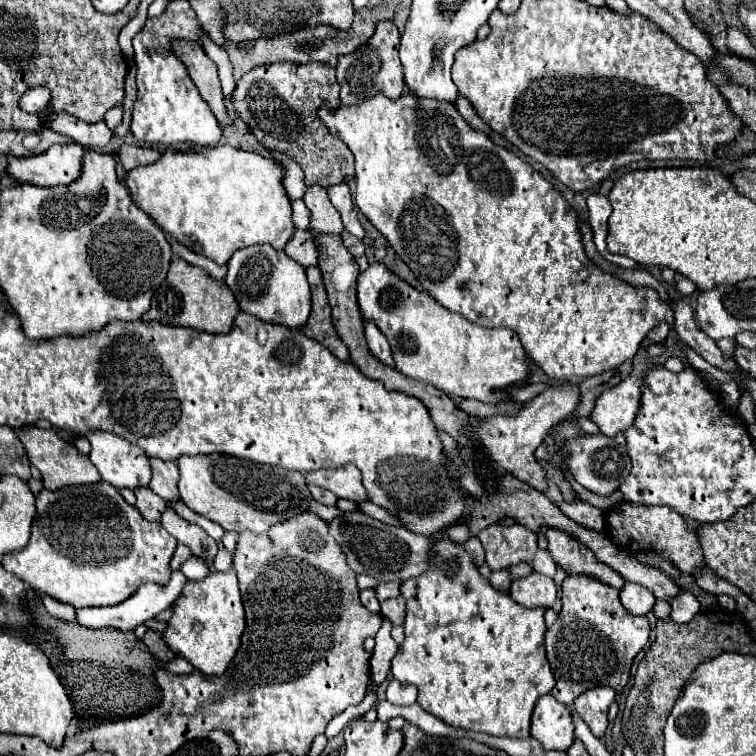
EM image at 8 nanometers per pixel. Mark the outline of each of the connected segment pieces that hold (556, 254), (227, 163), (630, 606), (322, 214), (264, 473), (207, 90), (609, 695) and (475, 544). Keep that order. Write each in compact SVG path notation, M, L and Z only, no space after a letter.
M382 94L358 104L358 106L340 106L336 112L328 112L326 104L320 108L318 116L322 122L338 134L344 144L352 150L356 158L356 206L358 210L370 220L374 228L388 240L388 244L394 248L394 252L408 264L408 268L414 272L418 282L428 290L430 296L438 304L442 304L450 312L462 314L466 320L480 324L480 326L496 326L496 328L510 328L518 334L520 344L526 352L526 356L538 364L550 380L574 380L574 378L586 378L596 376L606 370L618 368L622 362L632 358L638 350L638 346L645 340L650 328L654 328L658 322L668 322L670 328L674 328L674 312L662 304L654 290L650 288L636 288L630 286L624 280L618 280L600 268L592 266L592 262L586 258L582 238L578 232L578 220L576 214L568 208L566 200L552 188L550 182L546 182L530 164L526 164L522 158L518 158L514 152L496 146L486 134L472 130L460 112L456 108L450 108L450 104L438 104L436 100L410 100L410 96L400 96L398 100L390 100Z
M224 144L216 148L204 148L200 152L166 150L158 162L130 170L122 182L128 188L132 202L144 210L154 220L154 224L158 224L186 248L224 266L240 248L252 244L272 244L272 248L282 250L290 240L294 232L292 206L280 180L280 166L270 158Z
M626 584L622 590L620 590L620 602L622 606L634 614L634 616L646 616L652 606L654 606L654 594L638 584Z
M310 186L304 194L304 204L310 210L310 226L318 234L340 234L342 220L338 216L338 210L330 204L328 194L320 186Z
M210 454L182 456L178 468L178 490L182 502L196 514L220 524L226 532L250 530L254 534L264 534L276 522L306 512L312 502L304 474L280 466L254 464L226 454Z
M174 40L174 52L186 64L190 78L202 92L204 100L210 104L218 122L222 126L232 126L234 120L228 114L226 104L224 104L224 94L222 94L220 80L216 74L216 64L204 54L202 48L198 48L198 44L186 44L184 40Z
M608 686L592 688L574 700L582 720L590 726L594 736L602 736L608 726L608 706L614 702L614 690Z
M474 536L474 538L470 538L470 540L466 540L464 544L464 550L472 556L472 562L474 562L474 566L476 568L480 568L482 566L482 556L484 556L484 552L482 552L482 546L480 546L480 540Z

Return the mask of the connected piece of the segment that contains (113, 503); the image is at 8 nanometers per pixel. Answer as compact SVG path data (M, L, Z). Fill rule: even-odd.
M98 482L88 486L68 486L54 492L42 490L36 496L36 524L32 528L30 542L26 548L2 556L2 566L30 584L30 588L38 594L48 594L74 608L110 606L126 600L126 596L136 592L136 588L144 582L166 584L172 576L170 558L174 548L174 536L170 536L160 522L144 520L134 506L124 502L114 486Z

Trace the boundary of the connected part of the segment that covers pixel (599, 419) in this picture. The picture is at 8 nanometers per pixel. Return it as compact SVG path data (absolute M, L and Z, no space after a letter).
M642 372L640 376L628 376L618 386L602 392L590 416L590 420L600 426L602 434L616 436L618 432L626 432L630 426L634 426L644 380L646 374Z

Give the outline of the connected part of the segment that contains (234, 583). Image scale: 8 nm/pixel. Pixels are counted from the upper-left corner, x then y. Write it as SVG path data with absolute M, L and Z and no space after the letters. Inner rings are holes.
M212 570L200 582L186 582L182 594L174 602L172 618L166 624L168 626L162 632L162 640L172 652L186 658L198 672L206 676L222 674L234 658L246 626L236 572Z

